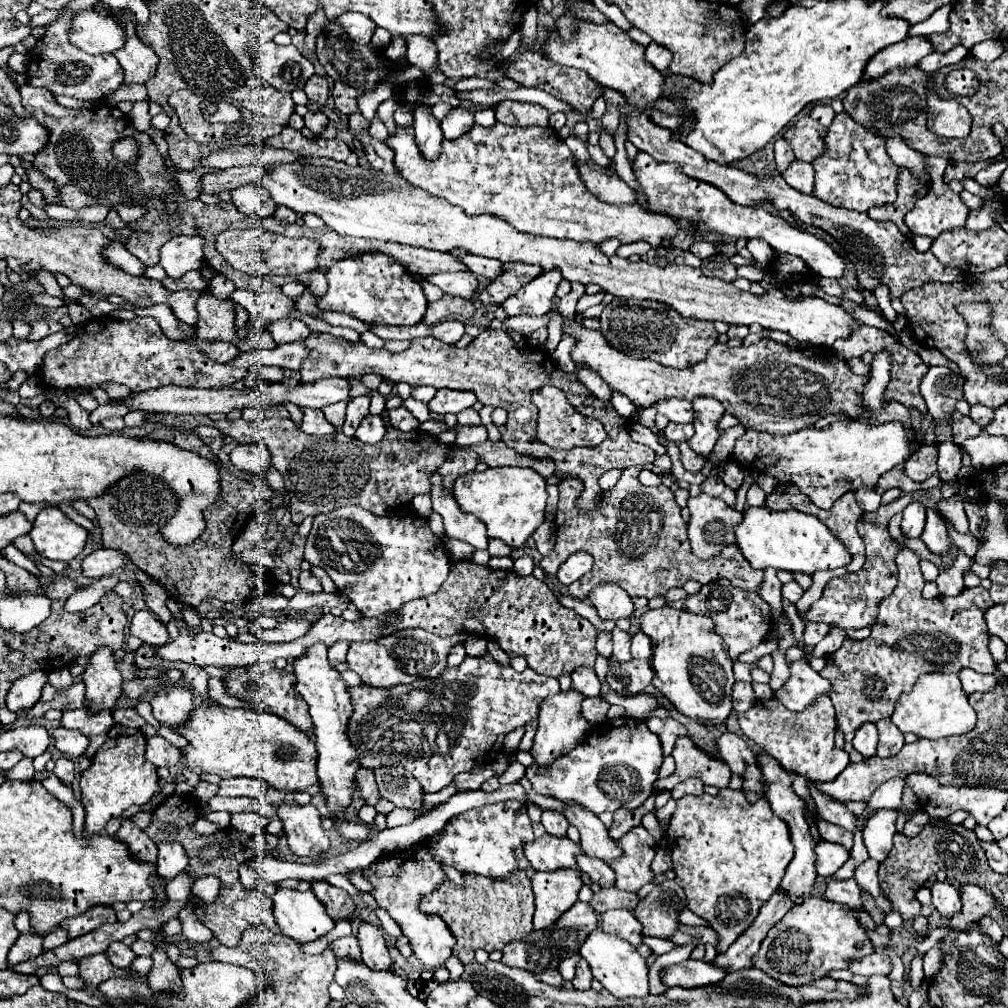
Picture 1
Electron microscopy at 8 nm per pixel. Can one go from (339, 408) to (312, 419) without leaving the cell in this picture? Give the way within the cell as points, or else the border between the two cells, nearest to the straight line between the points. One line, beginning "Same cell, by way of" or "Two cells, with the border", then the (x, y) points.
Two cells, with the border (321, 409), (323, 411), (323, 414), (325, 415), (325, 418), (327, 418), (327, 420), (333, 426), (335, 426), (335, 428), (338, 428), (338, 431)

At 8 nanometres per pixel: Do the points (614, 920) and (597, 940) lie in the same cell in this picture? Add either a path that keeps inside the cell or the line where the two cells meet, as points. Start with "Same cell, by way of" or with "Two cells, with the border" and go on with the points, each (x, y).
Two cells, with the border (599, 927), (603, 932), (617, 935), (629, 944), (637, 947)

